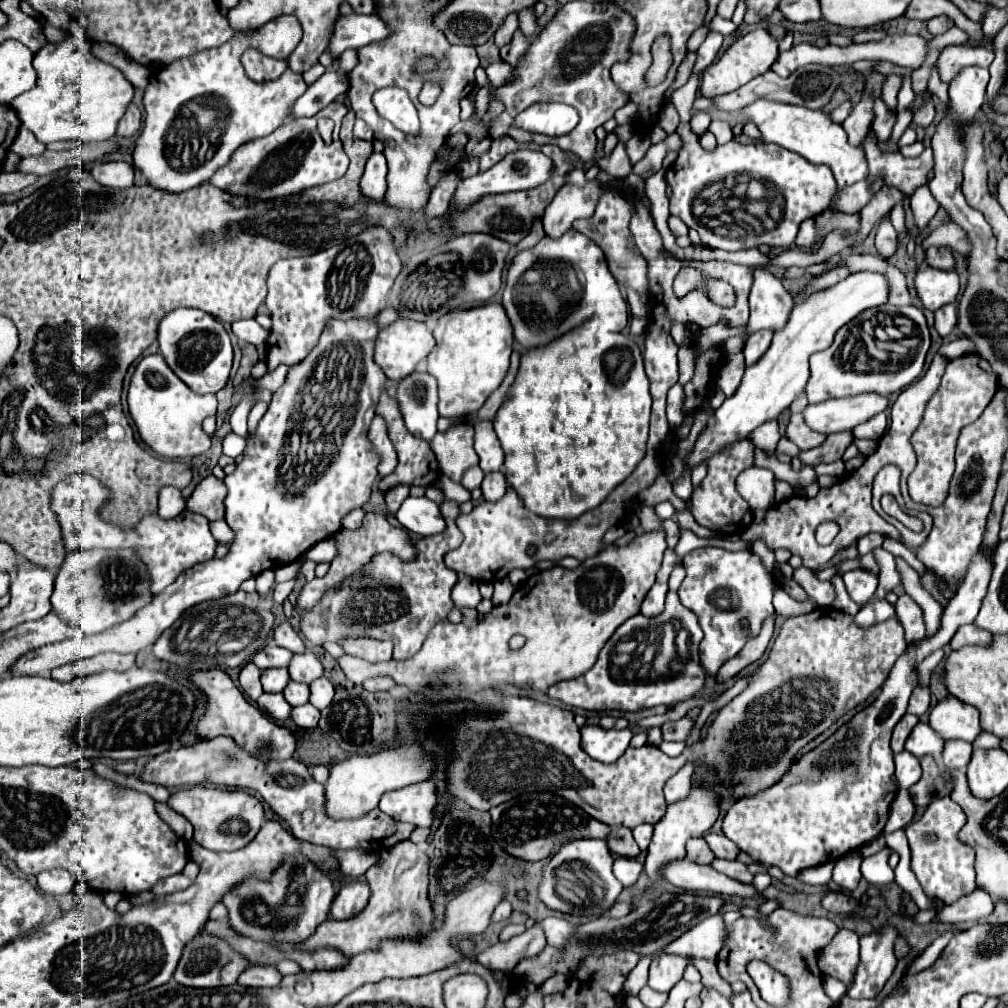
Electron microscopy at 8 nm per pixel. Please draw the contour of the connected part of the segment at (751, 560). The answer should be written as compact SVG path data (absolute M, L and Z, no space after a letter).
M718 546L696 548L684 556L684 566L686 566L686 578L678 590L678 596L680 596L680 602L686 608L690 608L700 620L700 626L704 630L704 640L700 642L700 664L704 666L704 670L710 676L716 676L720 666L726 660L734 658L744 648L748 638L756 636L760 632L762 622L774 612L772 576L764 570L760 558L754 552L750 552L748 548L738 550L738 552L730 552L730 550L718 548Z

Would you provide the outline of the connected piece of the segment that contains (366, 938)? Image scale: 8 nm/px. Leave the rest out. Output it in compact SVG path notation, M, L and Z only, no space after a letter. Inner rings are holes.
M400 842L394 848L382 852L378 866L370 870L368 884L372 884L372 896L368 906L350 920L326 920L318 926L314 936L310 936L300 948L318 950L318 948L336 948L342 954L360 954L368 948L374 948L376 942L384 938L398 936L418 936L428 934L434 928L434 916L428 900L428 868L430 858L412 842ZM376 874L376 878L372 876Z

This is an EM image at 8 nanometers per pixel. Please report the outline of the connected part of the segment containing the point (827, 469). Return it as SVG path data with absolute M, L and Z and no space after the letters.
M836 460L836 462L832 462L832 464L818 464L818 466L816 466L816 474L818 474L818 476L820 476L820 474L828 474L828 476L840 478L844 472L846 472L846 468L844 468L844 462L842 462L842 460Z

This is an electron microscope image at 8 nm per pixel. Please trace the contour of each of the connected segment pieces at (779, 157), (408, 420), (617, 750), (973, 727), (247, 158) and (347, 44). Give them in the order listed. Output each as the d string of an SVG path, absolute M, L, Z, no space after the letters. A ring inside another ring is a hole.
M710 32L706 36L706 40L702 42L702 46L698 48L698 60L694 66L694 74L688 80L688 84L684 84L682 88L674 90L670 94L670 102L676 106L678 116L680 116L680 126L678 126L678 134L682 138L682 148L680 148L680 156L678 162L674 162L668 172L666 172L666 180L668 186L672 188L672 196L670 202L674 206L674 216L678 216L688 228L696 228L700 234L700 240L704 246L708 248L722 248L722 250L740 250L744 248L744 240L730 240L724 236L714 234L712 230L708 230L706 226L702 226L699 219L692 214L692 203L696 192L702 192L708 184L714 184L718 180L724 180L726 176L736 176L736 174L748 174L754 180L768 180L776 186L776 190L784 196L784 212L782 212L782 220L778 222L778 226L772 232L766 232L762 236L756 236L748 242L750 246L760 246L760 244L772 244L770 248L774 248L776 244L780 248L790 248L794 244L794 238L798 234L798 226L800 222L804 222L806 218L814 218L818 216L822 210L826 210L830 206L830 198L836 192L836 180L834 174L828 166L816 166L810 164L806 158L800 158L800 154L796 152L788 152L782 146L774 146L768 142L750 142L750 144L742 144L738 140L730 140L722 146L716 146L712 152L704 150L698 142L698 134L692 134L690 128L690 106L694 104L696 98L696 90L698 90L698 74L714 62L718 50L722 46L722 34Z
M414 370L400 380L396 400L406 428L424 440L432 440L438 420L438 386L436 378L426 370Z
M586 724L580 728L582 734L582 748L588 756L600 762L616 762L632 740L632 730L604 730L598 724Z
M952 694L942 698L932 710L928 724L944 738L960 738L966 742L974 742L974 738L982 732L980 714L974 706L960 702Z
M332 102L312 118L292 118L272 134L246 142L234 152L230 164L220 168L212 176L210 184L220 186L222 190L228 190L232 194L248 194L248 196L258 196L268 200L268 198L306 190L310 186L326 184L330 180L344 176L348 170L348 156L342 150L338 130L346 112L348 108L344 104ZM322 116L332 118L336 122L330 144L320 140L320 134L316 134L316 120Z
M338 14L332 28L332 38L328 42L328 52L334 58L334 66L338 66L340 54L346 48L362 48L386 36L388 28L376 14Z

